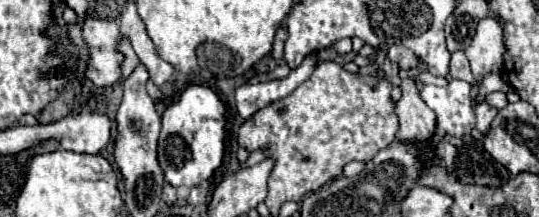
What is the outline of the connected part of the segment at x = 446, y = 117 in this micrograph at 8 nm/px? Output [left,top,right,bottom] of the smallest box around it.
[420,79,474,145]

